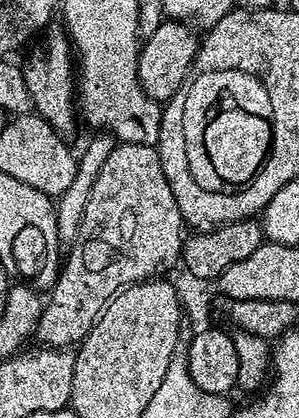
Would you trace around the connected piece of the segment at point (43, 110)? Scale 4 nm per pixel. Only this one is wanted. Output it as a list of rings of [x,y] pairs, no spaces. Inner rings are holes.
[[[53,25],[40,36],[41,44],[23,63],[27,89],[31,92],[33,111],[42,115],[57,131],[68,133],[79,123],[79,108],[75,102],[75,52],[68,34]]]

